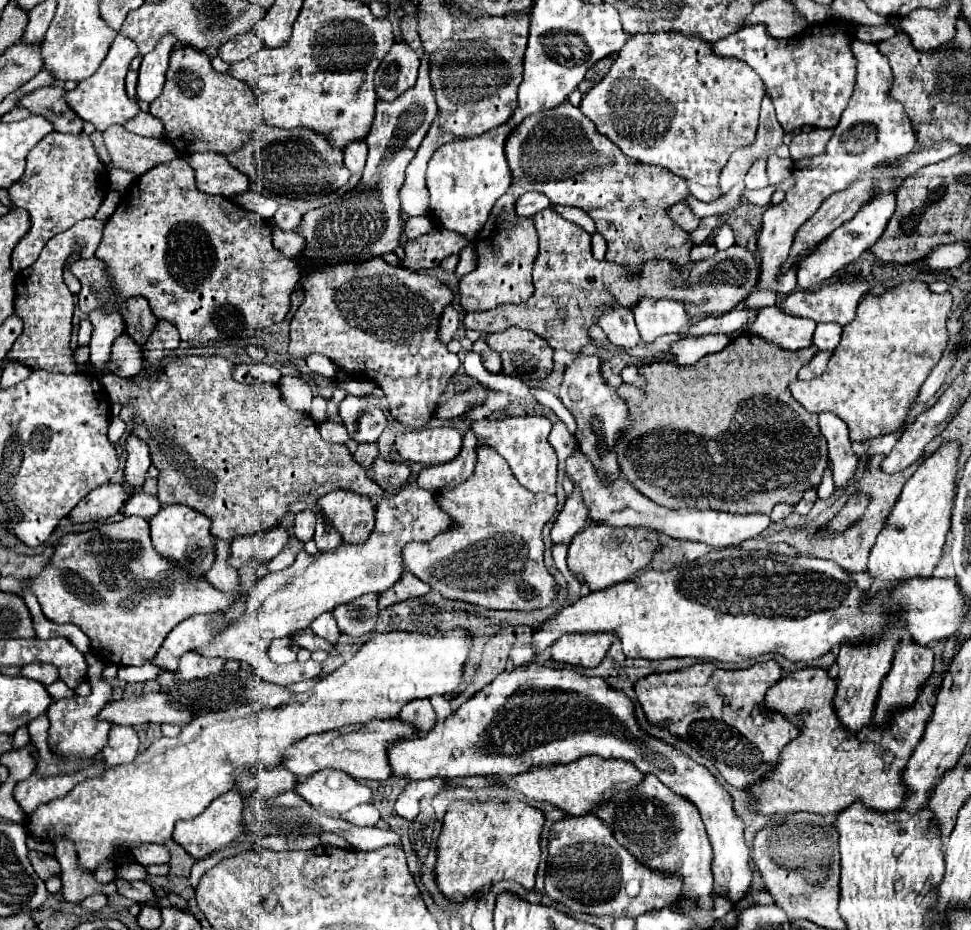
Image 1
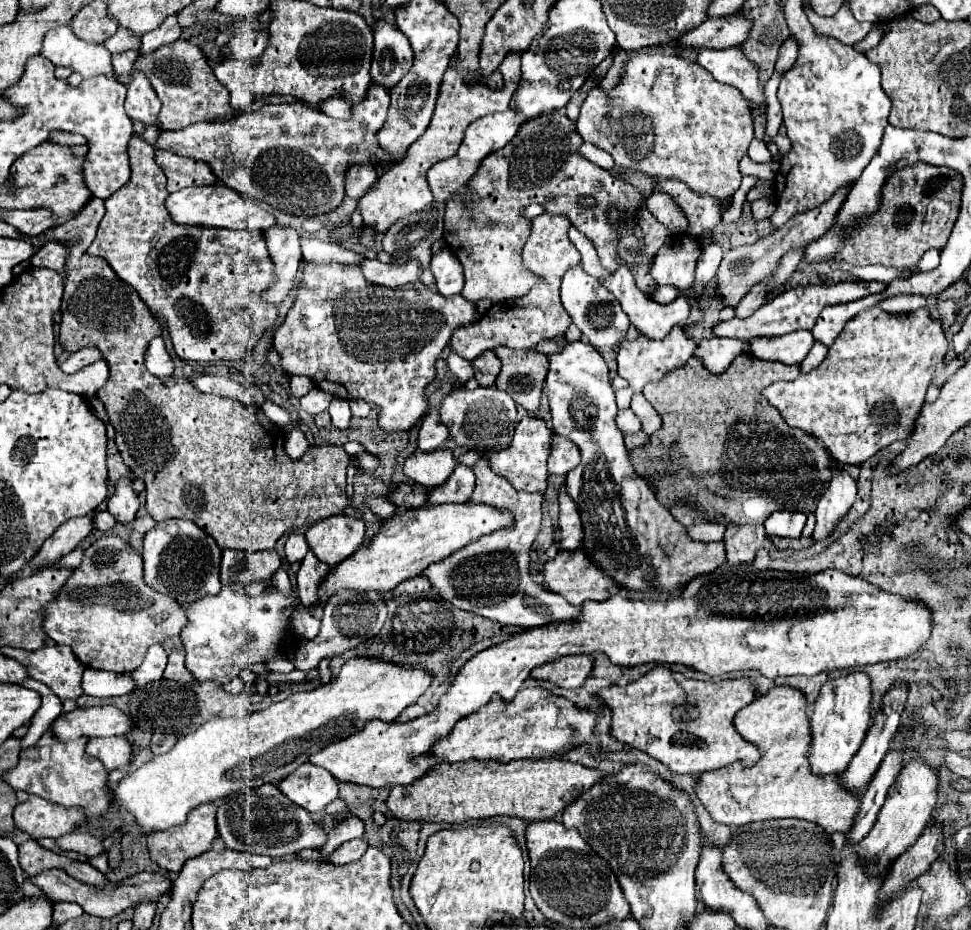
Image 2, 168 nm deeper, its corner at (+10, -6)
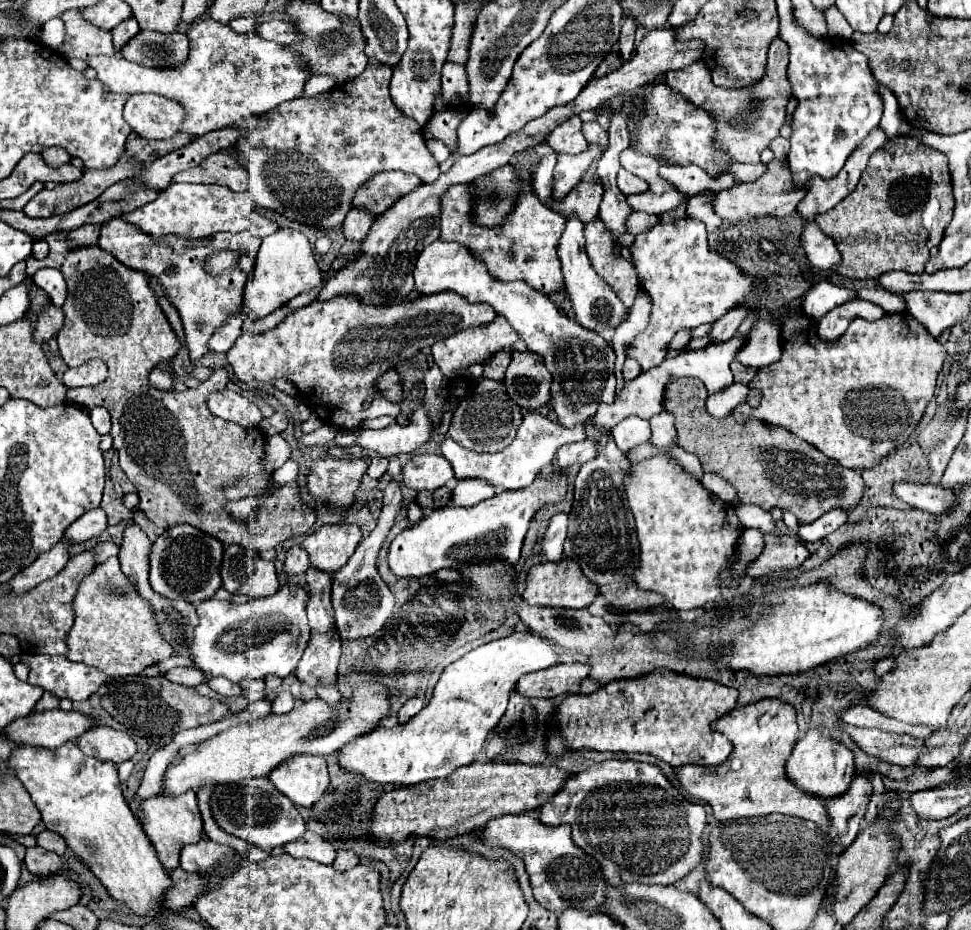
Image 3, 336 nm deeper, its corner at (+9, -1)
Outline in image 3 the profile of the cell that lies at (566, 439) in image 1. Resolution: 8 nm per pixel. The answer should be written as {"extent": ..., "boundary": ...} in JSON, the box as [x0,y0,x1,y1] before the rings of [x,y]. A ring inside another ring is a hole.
{"extent":[555,440,599,468],"boundary":[[[583,440],[583,442],[575,442],[575,444],[565,444],[557,452],[555,464],[559,468],[569,468],[573,464],[585,464],[597,456],[599,456],[599,442]]]}

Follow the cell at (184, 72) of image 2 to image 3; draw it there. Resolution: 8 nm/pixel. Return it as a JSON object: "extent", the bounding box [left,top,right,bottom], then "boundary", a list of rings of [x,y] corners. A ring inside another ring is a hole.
{"extent":[121,30,189,66],"boundary":[[[151,30],[137,32],[127,46],[121,48],[121,58],[139,62],[141,66],[179,66],[189,52],[189,40],[181,32],[159,34]]]}

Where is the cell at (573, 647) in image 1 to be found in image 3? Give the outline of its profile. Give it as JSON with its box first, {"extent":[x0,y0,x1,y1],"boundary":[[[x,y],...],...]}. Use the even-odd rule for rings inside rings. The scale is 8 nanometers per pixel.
{"extent":[515,664,589,698],"boundary":[[[555,664],[543,672],[523,676],[515,690],[525,698],[557,698],[577,694],[579,684],[587,674],[589,666],[585,664]]]}

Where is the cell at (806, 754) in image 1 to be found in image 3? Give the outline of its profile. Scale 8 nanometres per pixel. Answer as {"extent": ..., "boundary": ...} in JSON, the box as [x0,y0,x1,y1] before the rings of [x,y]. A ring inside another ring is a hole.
{"extent":[675,700,827,828],"boundary":[[[759,700],[753,704],[743,704],[721,716],[711,724],[719,734],[725,734],[733,746],[729,758],[721,764],[725,772],[717,774],[713,768],[695,768],[679,766],[675,768],[679,784],[701,802],[707,802],[713,808],[713,814],[719,822],[731,818],[749,818],[749,816],[767,816],[773,812],[799,816],[827,828],[825,802],[815,800],[815,796],[803,796],[797,788],[787,784],[785,762],[791,754],[791,748],[797,742],[799,730],[795,724],[795,710],[777,700]]]}

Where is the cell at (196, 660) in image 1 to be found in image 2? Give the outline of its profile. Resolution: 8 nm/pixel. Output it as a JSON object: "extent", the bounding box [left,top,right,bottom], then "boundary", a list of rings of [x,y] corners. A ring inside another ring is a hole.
{"extent":[182,583,296,683],"boundary":[[[230,583],[222,585],[220,593],[204,595],[202,599],[190,603],[186,615],[188,625],[182,629],[182,641],[186,649],[186,667],[198,679],[210,679],[218,683],[228,683],[232,677],[238,677],[242,669],[252,663],[260,663],[274,655],[278,643],[288,639],[290,631],[282,623],[280,609],[296,603],[296,595],[290,593],[262,593],[258,597],[250,597],[246,593],[246,585]],[[252,637],[252,647],[242,649],[240,645]]]}

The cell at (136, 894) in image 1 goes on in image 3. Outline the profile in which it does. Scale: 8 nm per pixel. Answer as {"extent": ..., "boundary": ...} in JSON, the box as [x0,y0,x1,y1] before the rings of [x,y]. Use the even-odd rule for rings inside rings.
{"extent":[25,846,65,876],"boundary":[[[41,846],[27,848],[25,868],[27,868],[31,874],[47,876],[47,874],[59,872],[63,866],[65,866],[65,862],[63,862],[63,858],[61,858],[59,854],[49,852],[49,850],[43,850]]]}

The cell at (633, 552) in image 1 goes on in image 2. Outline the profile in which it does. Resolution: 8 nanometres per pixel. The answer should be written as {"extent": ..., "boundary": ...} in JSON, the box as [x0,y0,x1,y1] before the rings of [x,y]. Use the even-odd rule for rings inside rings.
{"extent":[542,549,624,607],"boundary":[[[574,549],[574,551],[560,551],[556,555],[556,559],[548,561],[542,569],[544,575],[544,585],[546,589],[554,589],[556,593],[564,595],[574,607],[580,607],[582,601],[604,601],[608,599],[612,593],[624,593],[620,589],[620,585],[614,585],[612,589],[608,587],[608,579],[602,575],[602,569],[590,559],[590,555],[584,549]]]}

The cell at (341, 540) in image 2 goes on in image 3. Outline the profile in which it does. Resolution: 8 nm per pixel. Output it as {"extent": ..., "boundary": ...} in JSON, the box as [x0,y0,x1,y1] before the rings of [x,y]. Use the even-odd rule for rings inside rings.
{"extent":[301,524,361,574],"boundary":[[[325,524],[309,534],[301,548],[309,554],[311,568],[335,574],[353,556],[361,542],[361,530],[355,524]]]}

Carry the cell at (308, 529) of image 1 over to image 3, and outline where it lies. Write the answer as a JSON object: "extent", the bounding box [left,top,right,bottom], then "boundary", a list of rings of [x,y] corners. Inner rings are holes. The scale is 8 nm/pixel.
{"extent":[283,546,309,576],"boundary":[[[293,546],[293,548],[287,552],[283,572],[285,572],[287,576],[301,576],[301,574],[307,572],[307,568],[309,568],[307,552],[303,552],[299,546]]]}

